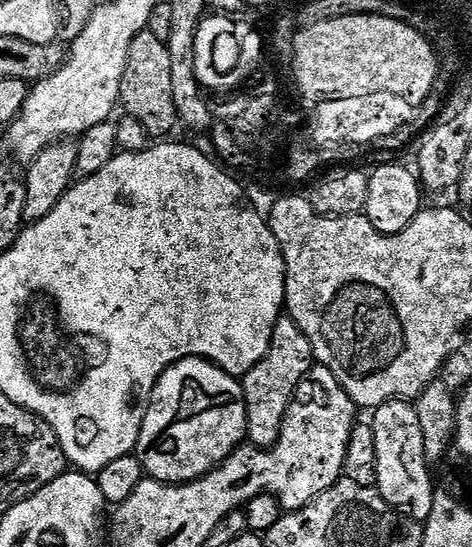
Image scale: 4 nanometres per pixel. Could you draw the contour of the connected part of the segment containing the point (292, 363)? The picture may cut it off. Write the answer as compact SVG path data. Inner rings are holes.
M290 315L280 316L265 358L261 358L261 362L257 362L257 366L250 368L242 377L243 386L247 389L247 436L250 443L264 449L278 442L297 386L315 363L311 339Z

